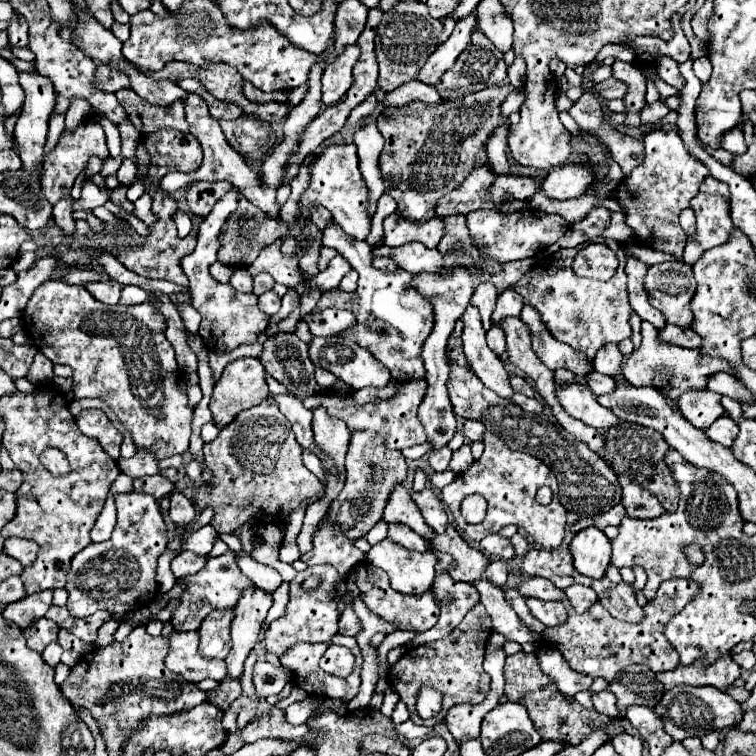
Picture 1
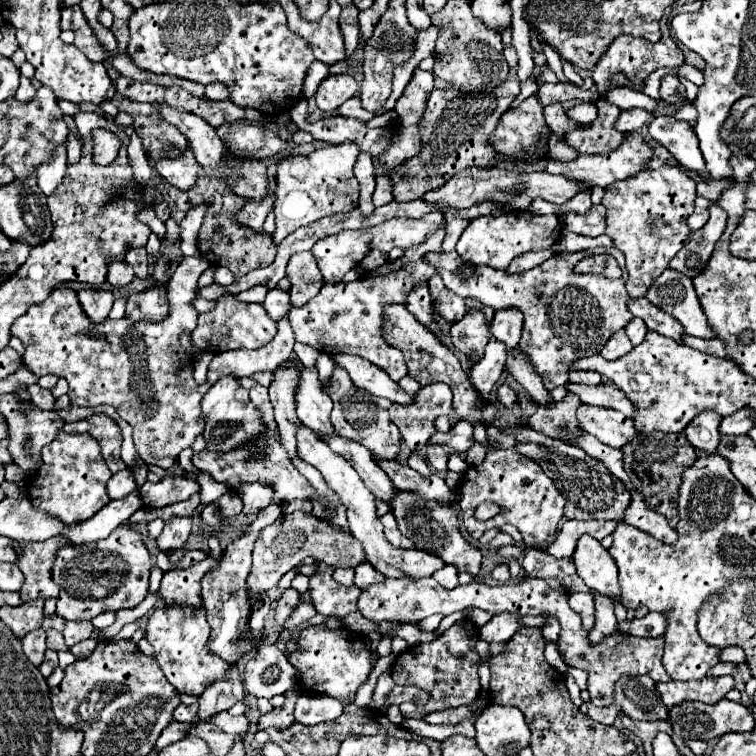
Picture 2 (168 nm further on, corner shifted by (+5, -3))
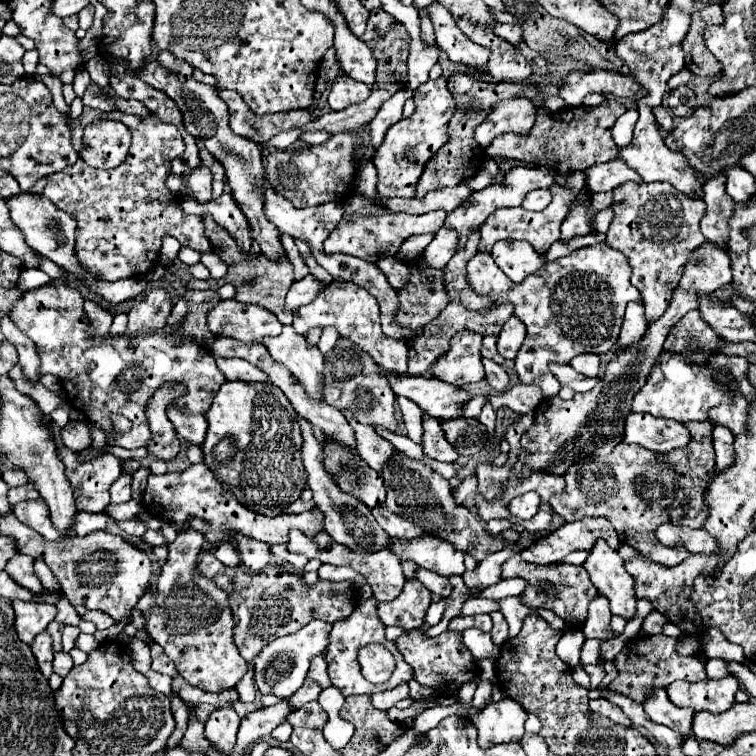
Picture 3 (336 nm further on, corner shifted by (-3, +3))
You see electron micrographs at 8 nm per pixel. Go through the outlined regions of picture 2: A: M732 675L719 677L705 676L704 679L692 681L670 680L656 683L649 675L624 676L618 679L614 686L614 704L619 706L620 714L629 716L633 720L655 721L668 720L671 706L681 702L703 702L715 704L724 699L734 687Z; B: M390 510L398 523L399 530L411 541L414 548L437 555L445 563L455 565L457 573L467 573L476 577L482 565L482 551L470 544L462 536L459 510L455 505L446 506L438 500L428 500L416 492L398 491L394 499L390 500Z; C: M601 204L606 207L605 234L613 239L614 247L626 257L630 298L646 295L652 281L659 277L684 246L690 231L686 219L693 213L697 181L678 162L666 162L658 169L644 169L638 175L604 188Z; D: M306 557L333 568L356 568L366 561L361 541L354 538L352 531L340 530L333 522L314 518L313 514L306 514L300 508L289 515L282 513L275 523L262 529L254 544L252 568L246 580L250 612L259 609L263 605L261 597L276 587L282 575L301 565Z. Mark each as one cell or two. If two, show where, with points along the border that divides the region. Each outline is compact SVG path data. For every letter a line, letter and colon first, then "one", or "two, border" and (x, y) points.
A: two, border (656, 683), (654, 688), (660, 696), (660, 700), (670, 707)
B: one
C: one
D: one

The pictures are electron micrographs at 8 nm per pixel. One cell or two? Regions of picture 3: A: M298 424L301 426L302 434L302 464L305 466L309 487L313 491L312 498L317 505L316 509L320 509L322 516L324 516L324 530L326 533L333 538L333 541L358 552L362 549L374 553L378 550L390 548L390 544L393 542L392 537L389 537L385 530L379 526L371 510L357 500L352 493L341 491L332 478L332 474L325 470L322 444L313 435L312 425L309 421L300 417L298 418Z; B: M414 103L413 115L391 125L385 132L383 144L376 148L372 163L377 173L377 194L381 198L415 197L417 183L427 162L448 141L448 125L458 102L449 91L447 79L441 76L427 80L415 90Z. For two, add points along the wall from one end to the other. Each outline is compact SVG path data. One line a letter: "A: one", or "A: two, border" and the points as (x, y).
A: one
B: one

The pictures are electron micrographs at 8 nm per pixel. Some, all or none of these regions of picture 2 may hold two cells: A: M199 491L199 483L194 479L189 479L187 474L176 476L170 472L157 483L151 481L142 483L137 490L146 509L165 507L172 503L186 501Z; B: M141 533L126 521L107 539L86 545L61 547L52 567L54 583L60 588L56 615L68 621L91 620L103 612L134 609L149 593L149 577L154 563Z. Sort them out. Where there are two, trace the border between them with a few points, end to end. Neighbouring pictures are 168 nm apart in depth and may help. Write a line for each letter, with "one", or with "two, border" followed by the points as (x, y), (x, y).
A: one
B: one

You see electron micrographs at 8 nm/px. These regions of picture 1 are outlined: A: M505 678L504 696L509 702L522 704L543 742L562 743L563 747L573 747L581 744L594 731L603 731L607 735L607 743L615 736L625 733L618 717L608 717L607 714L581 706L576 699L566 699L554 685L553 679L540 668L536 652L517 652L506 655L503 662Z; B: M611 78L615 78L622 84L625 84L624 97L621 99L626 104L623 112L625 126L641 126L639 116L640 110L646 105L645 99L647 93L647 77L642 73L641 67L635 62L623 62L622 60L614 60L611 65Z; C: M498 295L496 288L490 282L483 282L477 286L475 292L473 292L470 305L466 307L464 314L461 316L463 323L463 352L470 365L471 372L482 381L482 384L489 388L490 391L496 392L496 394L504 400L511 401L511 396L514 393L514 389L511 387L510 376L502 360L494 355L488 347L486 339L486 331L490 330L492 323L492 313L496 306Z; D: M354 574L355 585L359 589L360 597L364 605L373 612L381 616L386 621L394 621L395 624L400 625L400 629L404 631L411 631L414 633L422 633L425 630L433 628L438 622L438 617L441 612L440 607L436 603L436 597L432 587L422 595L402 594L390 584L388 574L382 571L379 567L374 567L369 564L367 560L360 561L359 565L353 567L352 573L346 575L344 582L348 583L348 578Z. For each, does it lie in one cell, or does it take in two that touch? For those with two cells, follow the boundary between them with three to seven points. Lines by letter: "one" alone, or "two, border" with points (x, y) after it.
A: one
B: one
C: two, border (470, 305), (476, 308), (481, 326), (485, 331)
D: one

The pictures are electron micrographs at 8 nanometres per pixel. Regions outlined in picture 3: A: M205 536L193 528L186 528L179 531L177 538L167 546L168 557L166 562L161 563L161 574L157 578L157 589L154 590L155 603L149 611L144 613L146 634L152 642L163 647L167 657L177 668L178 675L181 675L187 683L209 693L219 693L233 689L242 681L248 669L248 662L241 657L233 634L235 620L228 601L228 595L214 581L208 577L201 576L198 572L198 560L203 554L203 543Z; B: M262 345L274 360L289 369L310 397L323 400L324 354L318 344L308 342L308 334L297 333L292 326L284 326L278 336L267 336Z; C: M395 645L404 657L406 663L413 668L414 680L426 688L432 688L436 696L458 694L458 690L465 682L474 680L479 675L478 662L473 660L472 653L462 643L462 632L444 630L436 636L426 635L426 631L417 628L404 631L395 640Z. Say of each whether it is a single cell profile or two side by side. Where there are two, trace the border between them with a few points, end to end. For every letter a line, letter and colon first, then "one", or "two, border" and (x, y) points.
A: one
B: one
C: one

